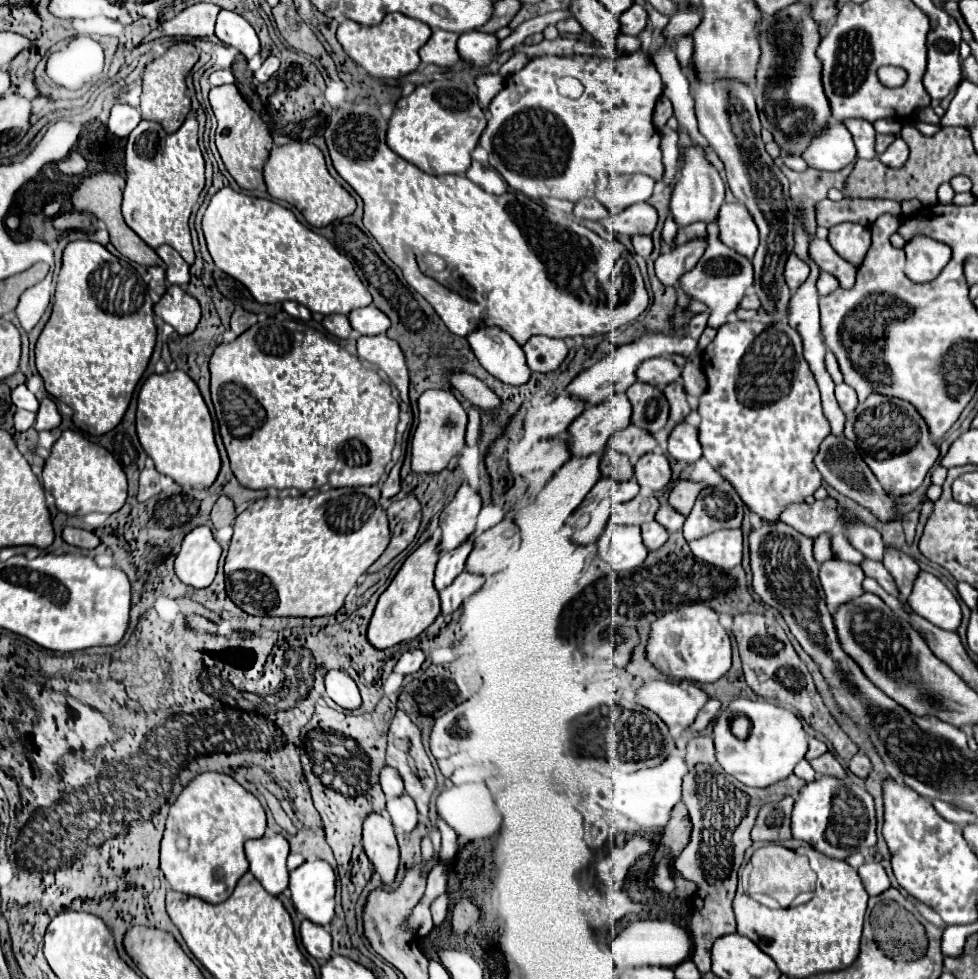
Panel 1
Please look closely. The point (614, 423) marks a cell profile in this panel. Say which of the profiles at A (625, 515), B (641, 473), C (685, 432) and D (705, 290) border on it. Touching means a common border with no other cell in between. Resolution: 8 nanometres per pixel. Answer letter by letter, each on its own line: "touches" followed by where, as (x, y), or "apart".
A: apart
B: apart
C: apart
D: apart

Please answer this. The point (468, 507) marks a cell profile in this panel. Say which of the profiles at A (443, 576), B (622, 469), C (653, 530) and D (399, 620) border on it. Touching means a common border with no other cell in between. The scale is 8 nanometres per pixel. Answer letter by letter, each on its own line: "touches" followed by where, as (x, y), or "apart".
A: touches (457, 544)
B: apart
C: apart
D: touches (438, 545)

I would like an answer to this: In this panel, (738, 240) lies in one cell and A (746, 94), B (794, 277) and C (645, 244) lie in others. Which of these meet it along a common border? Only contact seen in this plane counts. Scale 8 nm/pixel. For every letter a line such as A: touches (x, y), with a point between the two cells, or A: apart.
A: touches (755, 223)
B: apart
C: apart

